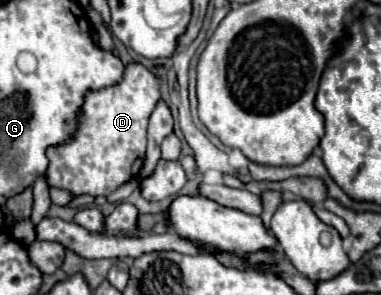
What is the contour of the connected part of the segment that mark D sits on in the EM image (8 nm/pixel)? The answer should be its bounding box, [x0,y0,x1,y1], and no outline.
[47,63,159,195]

